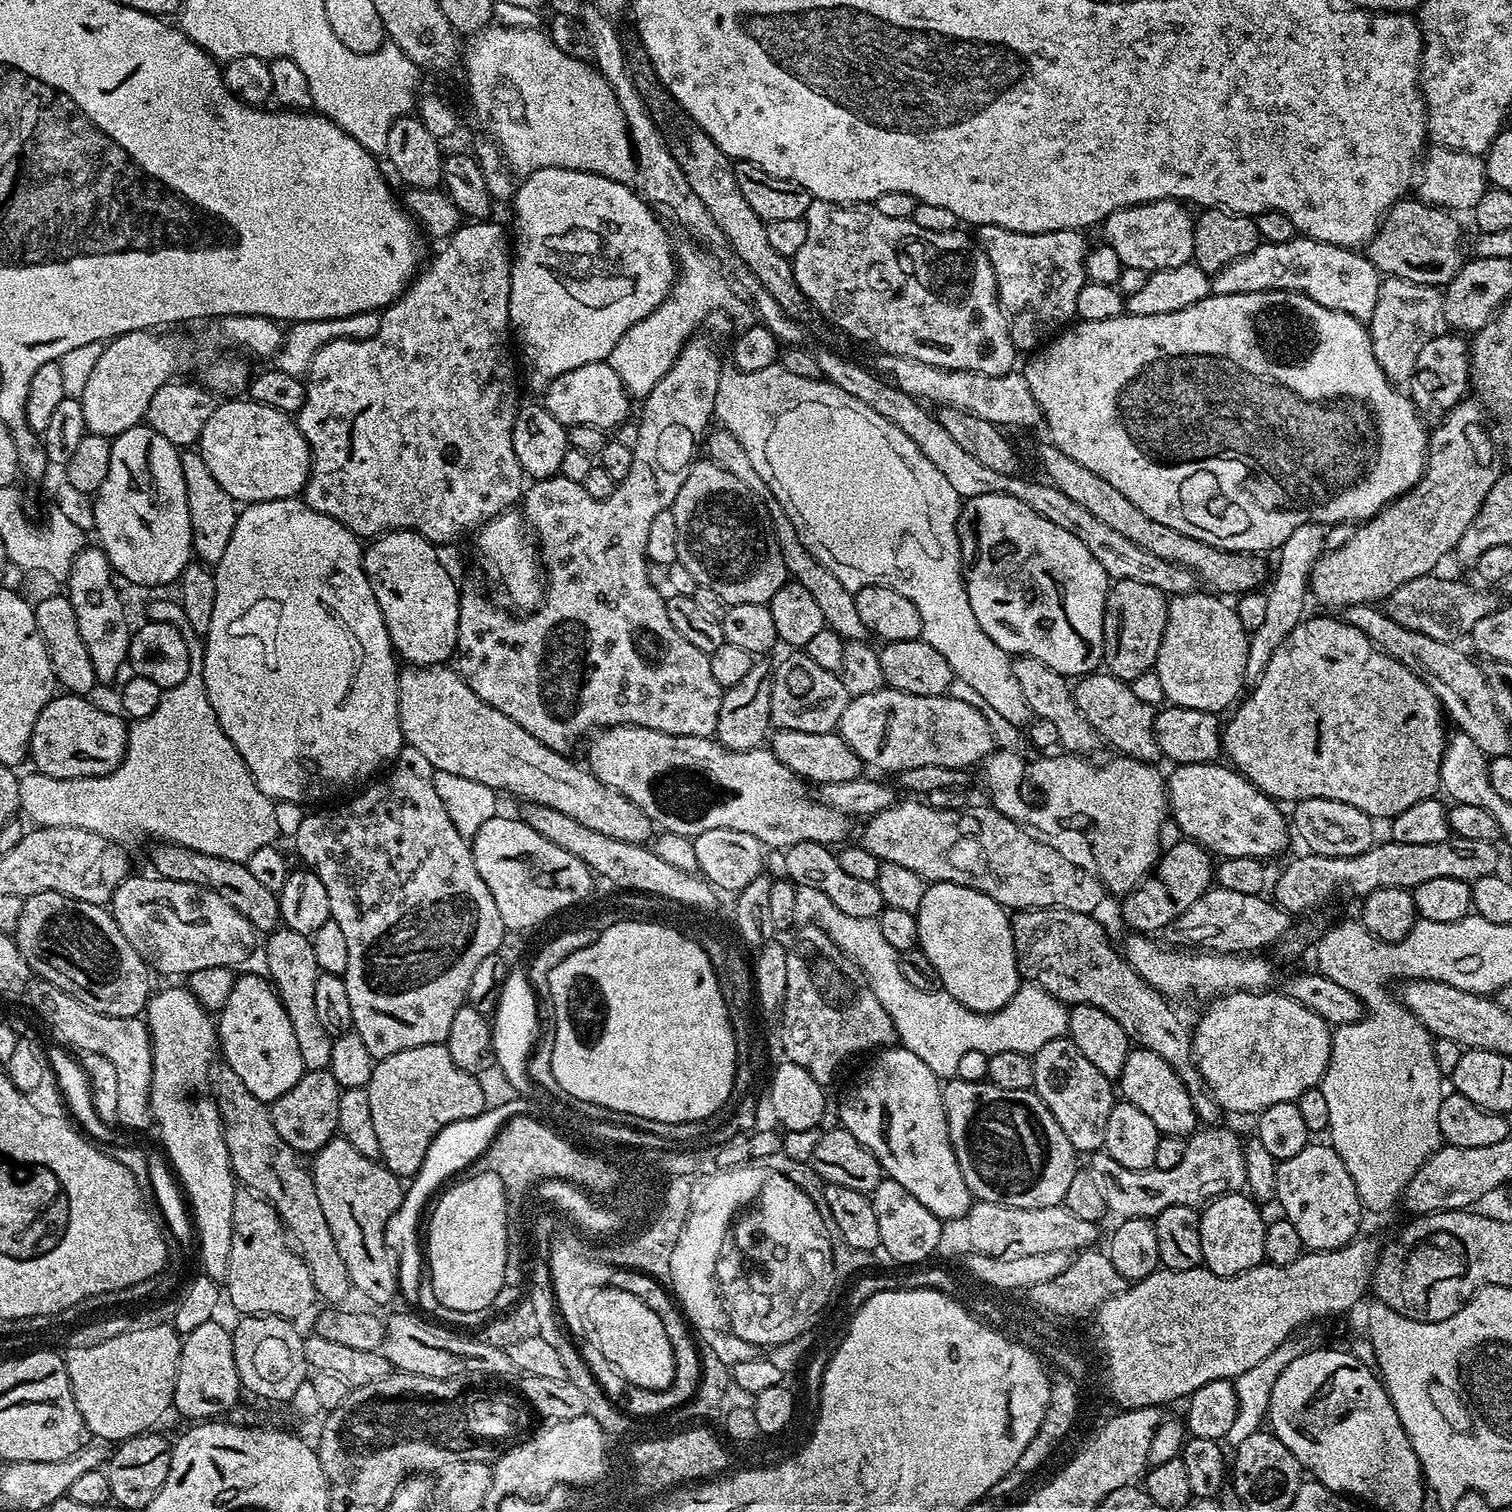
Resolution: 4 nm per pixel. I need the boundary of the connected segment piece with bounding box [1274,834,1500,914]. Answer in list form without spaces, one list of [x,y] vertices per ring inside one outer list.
[[[1454,834],[1429,845],[1411,845],[1393,840],[1380,843],[1375,843],[1370,850],[1350,858],[1303,854],[1297,860],[1290,861],[1277,882],[1275,879],[1275,903],[1285,912],[1297,914],[1296,912],[1308,912],[1311,908],[1320,908],[1327,900],[1334,899],[1344,891],[1352,891],[1357,898],[1363,898],[1376,889],[1411,890],[1433,878],[1458,878],[1459,881],[1472,883],[1478,878],[1495,875],[1499,869],[1497,845],[1490,840],[1462,838]]]

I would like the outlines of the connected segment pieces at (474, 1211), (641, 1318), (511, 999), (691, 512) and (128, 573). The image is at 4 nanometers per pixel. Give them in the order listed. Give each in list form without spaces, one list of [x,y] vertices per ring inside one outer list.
[[[477,1171],[473,1180],[457,1179],[439,1193],[426,1220],[426,1272],[434,1274],[434,1294],[442,1306],[483,1314],[492,1308],[494,1298],[505,1291],[504,1271],[510,1229],[508,1217],[508,1192],[498,1174]]]
[[[607,1286],[598,1288],[590,1299],[589,1314],[606,1362],[610,1362],[624,1379],[639,1388],[657,1392],[670,1386],[670,1382],[674,1382],[676,1363],[670,1338],[666,1338],[666,1330],[662,1326],[662,1318],[658,1318],[658,1314],[654,1314],[654,1310],[650,1310],[642,1298],[634,1298],[634,1294],[626,1290]]]
[[[520,966],[513,967],[502,986],[500,1001],[490,1020],[494,1062],[502,1070],[502,1074],[510,1078],[518,1094],[525,1094],[533,1086],[530,1082],[524,1081],[524,1068],[529,1058],[532,1057],[536,1047],[536,1037],[540,1031],[536,1000],[527,971]]]
[[[709,458],[697,459],[678,490],[678,498],[672,503],[674,520],[678,522],[678,563],[694,574],[699,586],[710,586],[710,590],[722,594],[727,604],[758,602],[767,604],[778,594],[778,590],[789,579],[778,542],[772,536],[767,513],[741,479],[724,470]]]
[[[144,422],[111,437],[110,466],[106,469],[106,478],[102,478],[100,488],[94,493],[92,510],[94,533],[100,539],[98,547],[106,554],[113,573],[121,581],[129,580],[144,588],[175,585],[193,559],[190,510],[186,506],[186,482],[182,478],[180,454],[181,449],[166,442],[158,430],[149,428]]]

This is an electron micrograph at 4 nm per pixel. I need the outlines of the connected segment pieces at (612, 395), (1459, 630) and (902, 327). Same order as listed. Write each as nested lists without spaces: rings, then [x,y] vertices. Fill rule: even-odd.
[[[608,362],[578,366],[578,370],[566,370],[566,374],[554,378],[547,384],[542,395],[544,408],[550,410],[550,414],[554,414],[554,418],[558,418],[558,422],[562,422],[568,428],[581,424],[613,430],[630,416],[629,394],[624,388],[622,378],[614,374],[611,363]]]
[[[1441,574],[1419,576],[1388,595],[1386,611],[1398,626],[1426,634],[1426,638],[1438,638],[1449,642],[1459,641],[1459,636],[1470,634],[1482,618],[1497,612],[1502,606],[1499,591],[1471,588],[1460,580],[1447,580]],[[1488,591],[1488,592],[1483,592]]]
[[[813,199],[807,217],[806,242],[798,249],[798,254],[791,257],[794,278],[802,290],[805,301],[812,304],[828,320],[833,320],[842,331],[848,336],[853,336],[856,340],[865,340],[868,344],[877,344],[881,353],[889,356],[901,356],[902,358],[914,358],[918,362],[926,362],[935,368],[945,368],[946,370],[966,370],[967,372],[981,372],[987,376],[1001,376],[1013,371],[1017,367],[1016,359],[1018,353],[1012,335],[1008,329],[1008,317],[1000,306],[1000,295],[996,293],[996,279],[994,278],[994,266],[990,266],[990,258],[986,258],[983,248],[975,239],[972,240],[964,232],[939,232],[932,226],[925,226],[920,234],[920,242],[916,238],[915,219],[890,218],[882,214],[882,210],[876,208],[875,203],[865,202],[862,204],[835,204],[829,200]],[[910,248],[920,248],[920,254],[912,254],[906,258],[904,250]]]

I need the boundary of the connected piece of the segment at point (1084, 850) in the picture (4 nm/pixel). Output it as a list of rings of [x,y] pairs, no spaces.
[[[1001,750],[993,751],[987,760],[983,761],[984,784],[988,787],[987,799],[991,807],[997,808],[1006,818],[1010,818],[1016,824],[1023,824],[1025,828],[1033,833],[1039,834],[1055,850],[1059,856],[1069,860],[1074,866],[1086,870],[1091,876],[1097,876],[1101,884],[1109,893],[1112,892],[1116,898],[1123,897],[1124,893],[1135,888],[1141,880],[1145,879],[1155,869],[1158,863],[1158,857],[1161,855],[1160,831],[1164,828],[1164,819],[1167,821],[1170,816],[1168,807],[1168,789],[1166,787],[1166,776],[1162,771],[1156,769],[1157,765],[1143,760],[1132,760],[1129,756],[1117,755],[1116,760],[1108,760],[1105,764],[1091,764],[1091,759],[1082,756],[1073,756],[1071,754],[1040,754],[1037,760],[1027,760],[1026,755],[1019,752],[1005,752]]]

